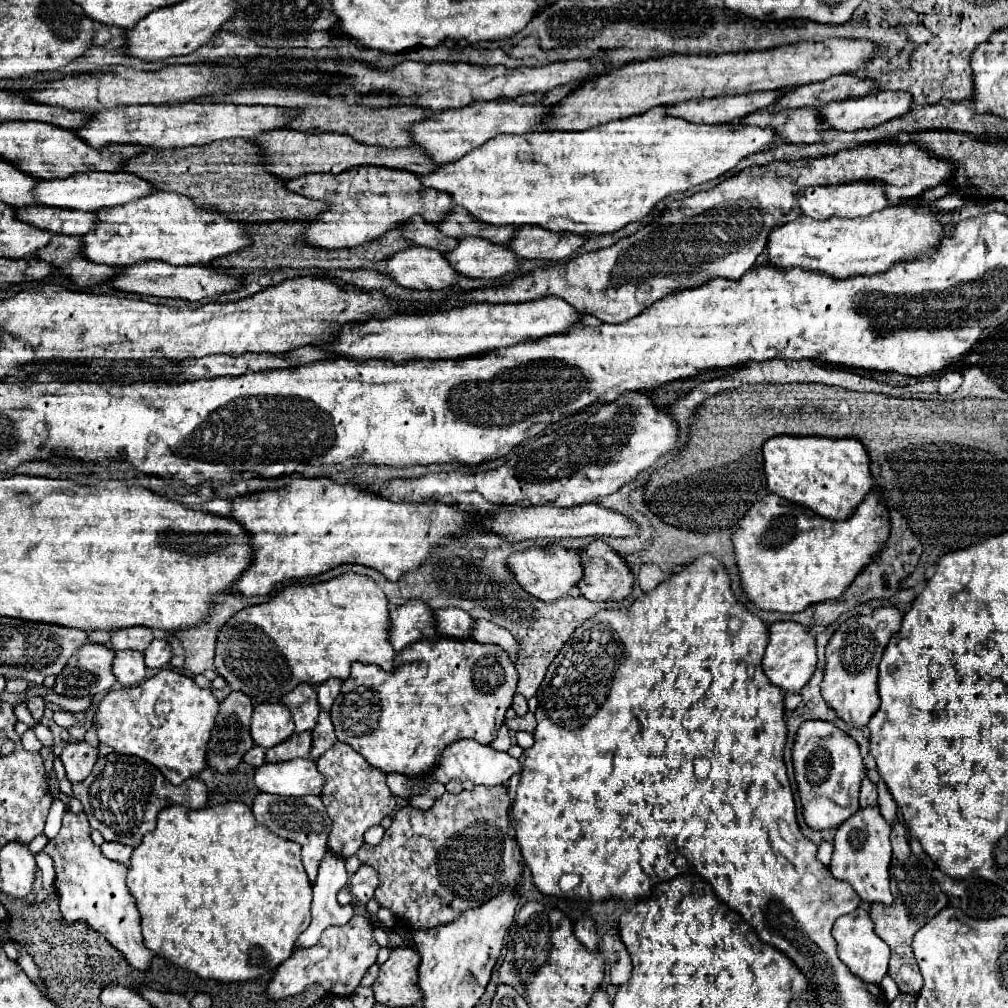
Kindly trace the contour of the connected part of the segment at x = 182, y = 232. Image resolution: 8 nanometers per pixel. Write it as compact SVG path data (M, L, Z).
M155 191L151 197L141 197L139 201L129 201L127 205L115 205L97 211L97 225L81 239L81 255L93 263L125 267L141 261L165 261L171 265L207 265L217 257L229 255L237 249L251 245L251 239L245 235L245 225L237 221L229 221L225 215L195 207L189 197L179 193Z

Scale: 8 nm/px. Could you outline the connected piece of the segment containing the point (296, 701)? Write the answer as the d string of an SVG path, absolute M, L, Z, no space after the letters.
M299 685L295 691L285 695L281 701L291 711L295 725L297 725L295 729L297 733L313 729L317 725L317 715L321 707L317 703L317 691L311 685Z

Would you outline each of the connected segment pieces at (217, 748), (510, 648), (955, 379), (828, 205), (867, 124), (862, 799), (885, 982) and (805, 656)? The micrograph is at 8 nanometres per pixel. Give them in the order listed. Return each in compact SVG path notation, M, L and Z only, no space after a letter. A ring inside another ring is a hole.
M229 693L225 701L221 701L221 711L217 715L217 727L213 729L211 741L209 741L209 751L207 751L207 761L209 767L219 771L219 773L229 773L233 771L243 755L253 747L253 739L249 733L249 723L251 723L251 713L253 713L253 703L247 695L243 693Z
M475 619L475 633L471 633L471 637L475 641L479 641L479 643L499 645L501 649L507 651L507 655L511 657L511 661L517 661L517 657L519 657L519 643L511 637L509 631L501 629L499 625L495 625L491 621Z
M947 371L939 379L939 395L941 397L951 397L961 385L961 373L959 371Z
M861 181L845 183L845 185L831 185L831 187L807 187L799 191L797 199L799 199L801 211L815 219L861 217L861 215L871 215L889 205L885 191L883 191L883 183L861 183Z
M875 91L875 93L869 93L865 97L823 105L823 107L819 107L819 117L823 117L825 123L831 129L859 131L859 129L871 129L871 127L883 125L883 123L887 123L889 119L895 119L895 117L901 117L903 113L907 113L907 109L911 105L913 105L913 101L911 101L909 93L903 93L903 91Z
M867 777L861 781L859 803L861 803L861 807L875 807L877 805L877 787Z
M888 974L883 978L880 987L889 1003L896 998L898 993L900 993L897 984Z
M775 621L771 623L769 631L771 631L771 639L763 657L763 671L773 685L789 693L799 693L815 673L815 665L817 665L815 637L809 627L803 627L793 621Z

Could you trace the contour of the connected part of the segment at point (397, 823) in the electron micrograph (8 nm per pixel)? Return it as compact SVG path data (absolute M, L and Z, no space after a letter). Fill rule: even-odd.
M475 785L471 791L461 791L457 795L445 793L427 811L411 805L403 807L393 817L393 825L385 831L379 845L365 843L357 851L361 863L375 865L379 873L379 887L375 889L373 897L381 907L391 909L401 925L417 931L451 923L463 911L487 903L505 887L515 887L521 881L521 847L515 839L515 829L509 823L509 807L511 801L503 785Z

